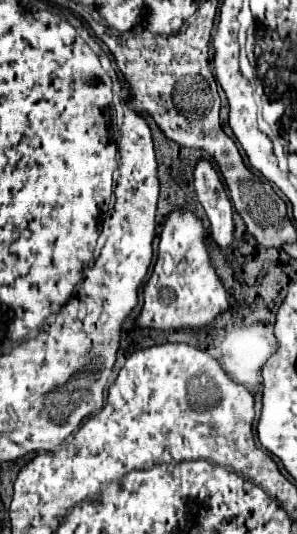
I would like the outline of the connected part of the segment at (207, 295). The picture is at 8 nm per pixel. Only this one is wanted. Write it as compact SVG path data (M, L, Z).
M173 211L161 231L159 257L143 289L143 309L137 317L139 327L181 329L203 327L229 307L223 289L205 247L203 223L189 211Z

